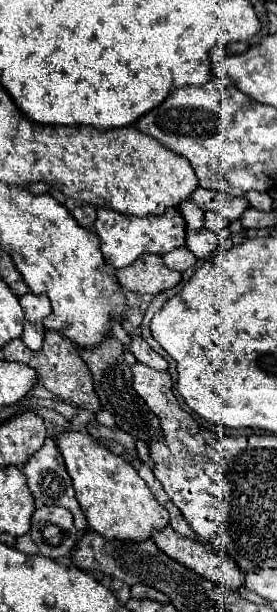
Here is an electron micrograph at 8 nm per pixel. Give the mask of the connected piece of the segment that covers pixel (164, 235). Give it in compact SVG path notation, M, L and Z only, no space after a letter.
M97 207L97 221L95 221L95 233L101 241L101 253L105 261L109 261L115 269L129 267L137 261L137 257L145 253L165 255L185 243L185 219L181 217L177 207L167 209L163 215L125 215L119 211L111 211L105 207Z

